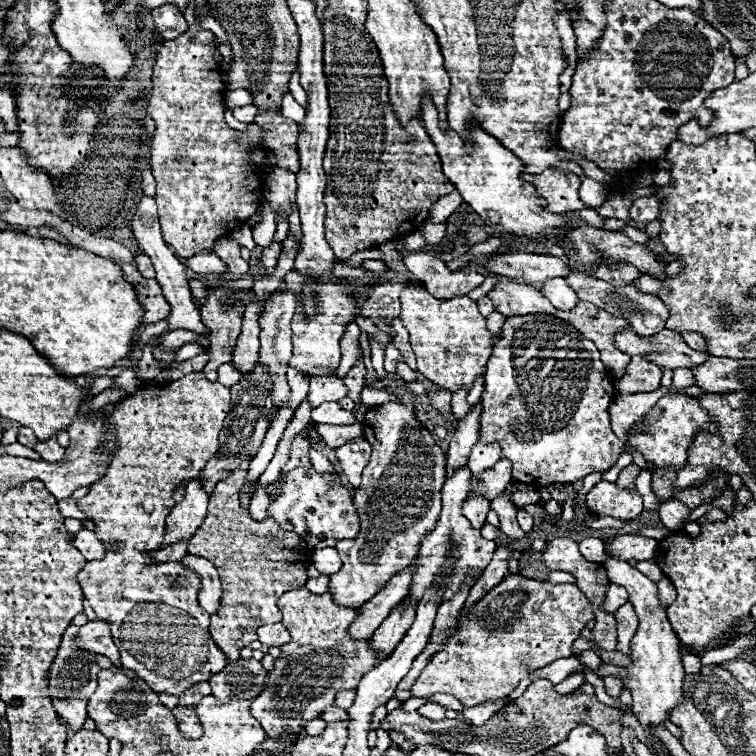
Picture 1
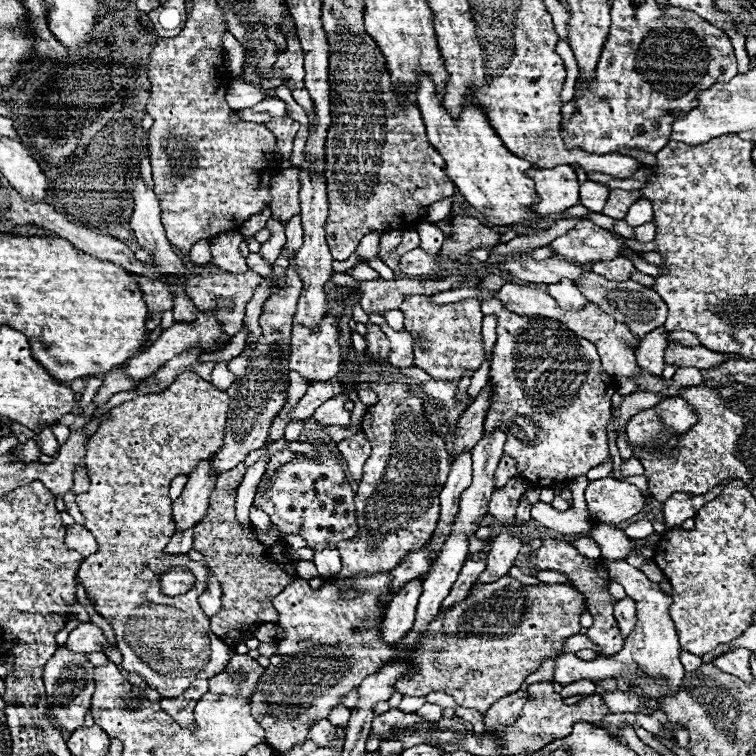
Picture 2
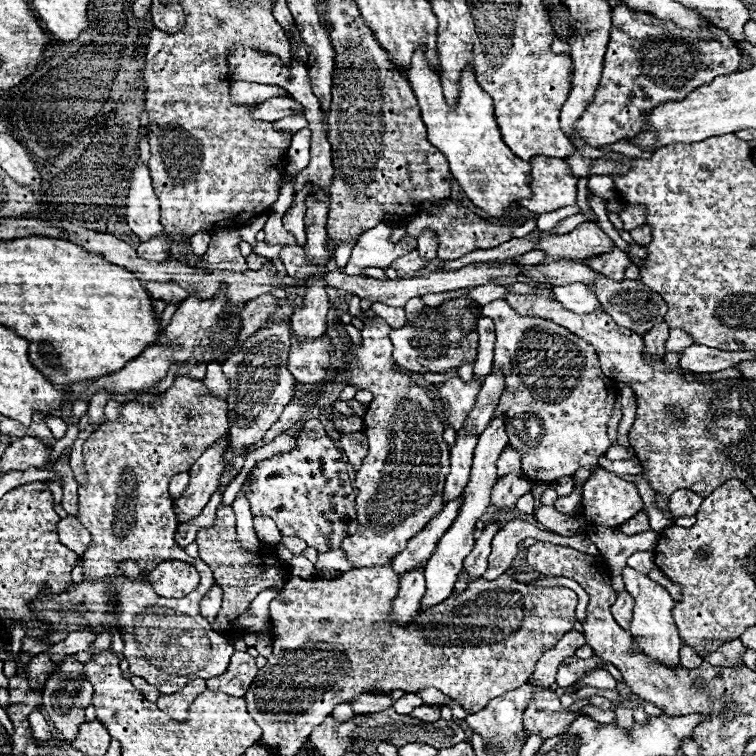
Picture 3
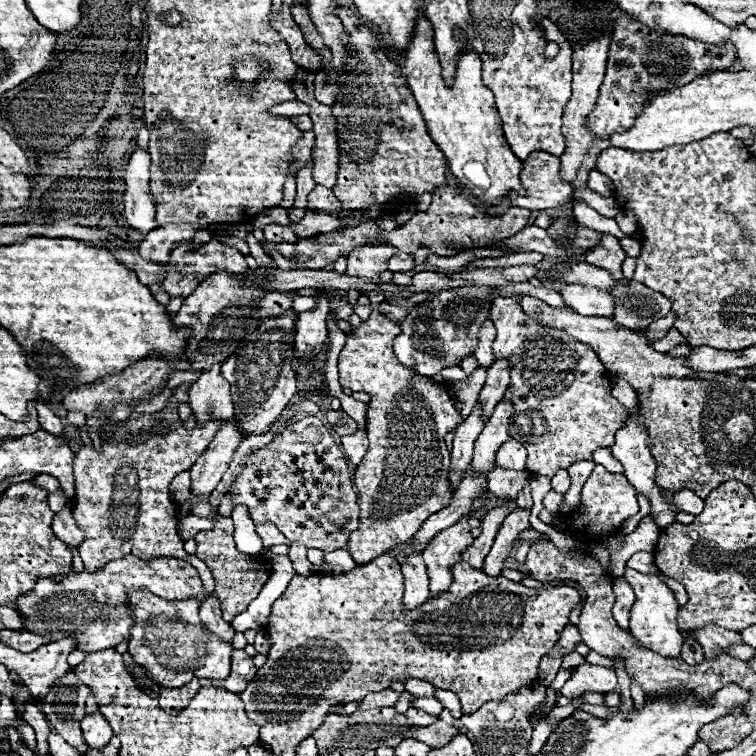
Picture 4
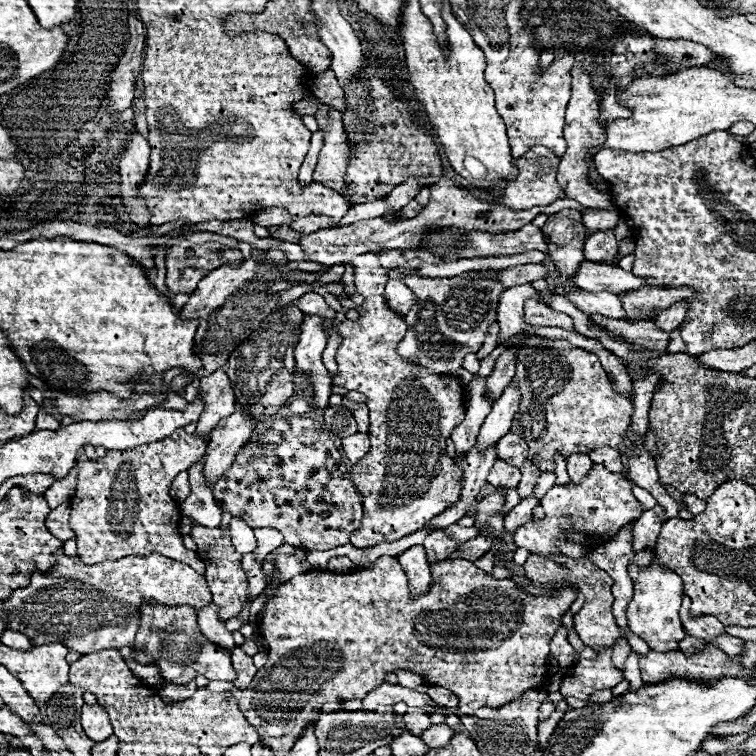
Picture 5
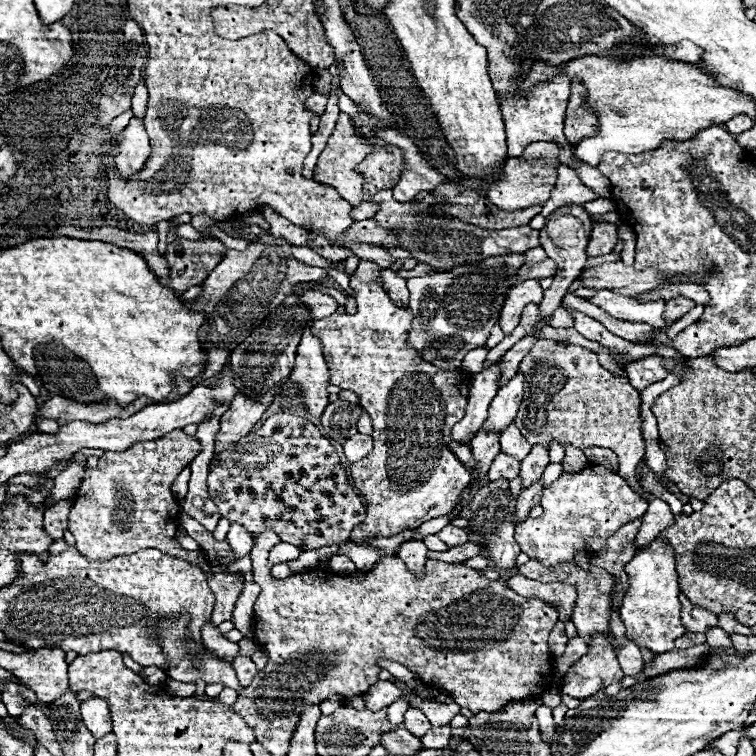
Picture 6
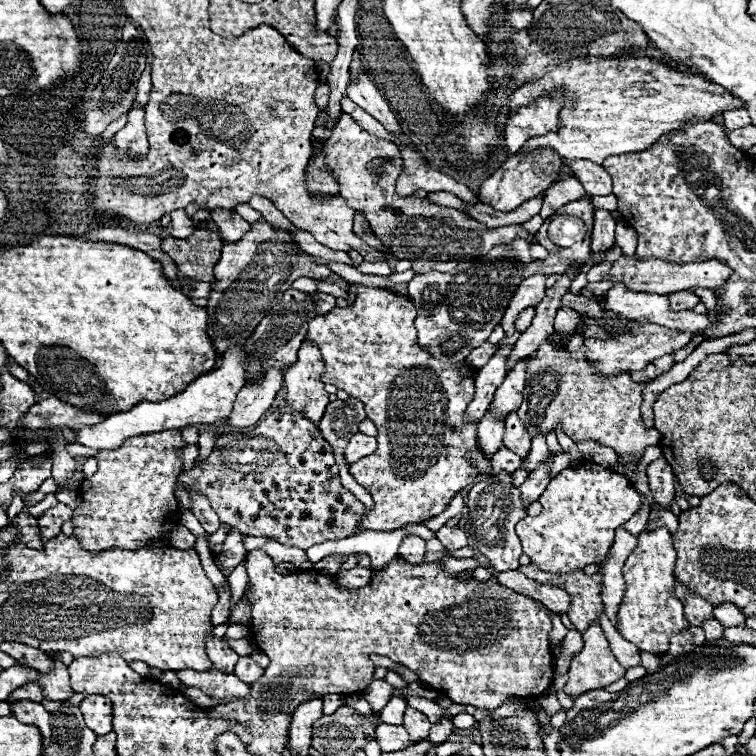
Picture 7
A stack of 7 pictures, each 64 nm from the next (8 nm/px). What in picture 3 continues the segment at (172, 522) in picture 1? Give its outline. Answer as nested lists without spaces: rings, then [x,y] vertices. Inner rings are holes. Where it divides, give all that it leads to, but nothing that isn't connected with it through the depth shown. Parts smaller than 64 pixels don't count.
[[[224,434],[214,446],[210,446],[188,470],[190,484],[186,492],[174,502],[174,512],[178,516],[178,522],[186,522],[196,518],[206,502],[210,500],[212,492],[220,484],[220,476],[226,470],[224,454],[230,446],[230,436]]]

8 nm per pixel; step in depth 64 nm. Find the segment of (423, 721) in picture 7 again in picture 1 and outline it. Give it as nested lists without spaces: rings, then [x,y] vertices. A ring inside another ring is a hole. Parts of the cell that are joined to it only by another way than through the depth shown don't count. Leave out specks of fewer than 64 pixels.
[[[426,702],[424,706],[418,708],[418,714],[422,714],[428,720],[444,720],[446,718],[444,712],[446,712],[446,708],[440,706],[440,704],[436,704],[436,702]]]

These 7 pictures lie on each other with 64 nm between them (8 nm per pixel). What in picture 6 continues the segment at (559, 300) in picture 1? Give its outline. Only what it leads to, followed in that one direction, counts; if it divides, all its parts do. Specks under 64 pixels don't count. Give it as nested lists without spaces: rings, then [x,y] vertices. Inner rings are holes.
[[[600,290],[596,296],[588,300],[618,320],[644,322],[644,324],[650,324],[652,328],[672,326],[672,322],[662,318],[666,308],[664,300],[638,300],[636,296],[622,296],[614,290]]]

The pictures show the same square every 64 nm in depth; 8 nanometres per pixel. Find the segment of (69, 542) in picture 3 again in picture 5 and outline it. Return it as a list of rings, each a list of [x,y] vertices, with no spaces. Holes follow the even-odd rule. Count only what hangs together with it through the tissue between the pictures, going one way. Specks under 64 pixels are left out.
[[[64,502],[58,508],[54,508],[46,518],[46,524],[48,524],[46,528],[50,530],[50,534],[54,534],[62,542],[68,538],[74,538],[74,532],[68,526],[68,516],[70,516],[70,502]]]

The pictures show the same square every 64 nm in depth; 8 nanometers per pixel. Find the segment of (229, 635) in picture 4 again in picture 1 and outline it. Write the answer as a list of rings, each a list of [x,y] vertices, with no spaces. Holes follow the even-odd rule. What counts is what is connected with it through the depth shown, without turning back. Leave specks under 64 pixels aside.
[[[186,554],[181,562],[202,576],[202,590],[198,594],[198,602],[208,614],[214,614],[220,602],[220,580],[214,564],[194,554]]]

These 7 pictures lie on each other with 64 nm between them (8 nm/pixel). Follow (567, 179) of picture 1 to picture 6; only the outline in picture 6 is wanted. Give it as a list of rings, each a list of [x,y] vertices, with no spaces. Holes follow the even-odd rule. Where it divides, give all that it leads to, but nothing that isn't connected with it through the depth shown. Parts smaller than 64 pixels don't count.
[[[535,142],[528,145],[520,158],[508,158],[502,170],[502,176],[488,184],[486,198],[496,204],[500,210],[522,210],[532,204],[544,204],[550,198],[550,190],[556,182],[556,170],[560,166],[558,160],[560,148],[552,142]]]

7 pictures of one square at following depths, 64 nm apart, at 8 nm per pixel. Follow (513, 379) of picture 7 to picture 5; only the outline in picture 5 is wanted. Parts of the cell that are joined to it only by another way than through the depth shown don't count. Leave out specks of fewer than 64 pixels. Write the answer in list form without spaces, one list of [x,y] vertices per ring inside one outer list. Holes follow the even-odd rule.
[[[510,384],[502,392],[502,396],[492,404],[492,412],[484,420],[476,444],[480,448],[496,444],[510,430],[510,424],[514,420],[514,414],[518,412],[518,406],[520,406],[520,390],[518,386]]]

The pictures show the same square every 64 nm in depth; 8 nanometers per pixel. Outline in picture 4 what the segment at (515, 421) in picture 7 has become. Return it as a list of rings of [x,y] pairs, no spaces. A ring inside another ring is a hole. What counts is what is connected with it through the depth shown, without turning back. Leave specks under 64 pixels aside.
[[[508,438],[496,452],[496,464],[502,468],[524,470],[524,462],[526,462],[526,448],[514,438]]]

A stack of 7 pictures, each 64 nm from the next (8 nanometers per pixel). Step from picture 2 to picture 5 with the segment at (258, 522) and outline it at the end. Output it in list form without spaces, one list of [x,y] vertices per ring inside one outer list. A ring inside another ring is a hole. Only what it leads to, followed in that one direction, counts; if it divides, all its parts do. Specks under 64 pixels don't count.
[[[258,528],[258,530],[254,530],[254,534],[258,538],[258,550],[254,550],[252,554],[262,564],[266,554],[272,552],[276,546],[280,546],[284,540],[282,540],[282,534],[278,534],[278,530],[274,530],[274,528]]]

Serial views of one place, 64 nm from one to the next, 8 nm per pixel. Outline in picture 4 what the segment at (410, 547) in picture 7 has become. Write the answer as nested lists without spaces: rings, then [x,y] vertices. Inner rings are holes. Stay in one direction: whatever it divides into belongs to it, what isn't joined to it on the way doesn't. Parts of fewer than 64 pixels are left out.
[[[412,552],[406,556],[406,560],[402,562],[402,574],[404,574],[404,588],[406,588],[404,608],[414,610],[430,596],[428,570],[426,564],[422,562],[420,552]]]

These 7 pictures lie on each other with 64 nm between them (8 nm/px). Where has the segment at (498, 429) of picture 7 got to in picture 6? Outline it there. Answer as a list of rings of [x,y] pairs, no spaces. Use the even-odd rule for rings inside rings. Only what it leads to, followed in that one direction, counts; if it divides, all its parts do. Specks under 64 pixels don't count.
[[[484,426],[474,434],[474,438],[470,442],[470,448],[472,448],[474,458],[480,462],[480,466],[478,468],[470,468],[472,474],[474,474],[472,484],[478,484],[486,476],[492,460],[500,452],[498,438],[500,438],[500,432],[488,432]]]

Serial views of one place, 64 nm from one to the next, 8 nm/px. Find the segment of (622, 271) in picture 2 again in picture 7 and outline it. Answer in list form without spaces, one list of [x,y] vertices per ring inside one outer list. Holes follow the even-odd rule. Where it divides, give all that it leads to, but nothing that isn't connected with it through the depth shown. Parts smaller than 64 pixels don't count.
[[[608,210],[594,212],[594,230],[592,230],[592,250],[608,250],[614,246],[616,220]]]

